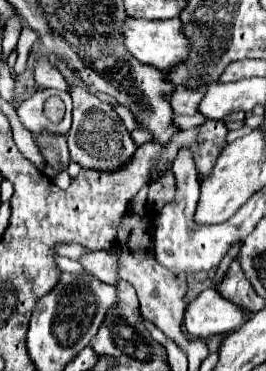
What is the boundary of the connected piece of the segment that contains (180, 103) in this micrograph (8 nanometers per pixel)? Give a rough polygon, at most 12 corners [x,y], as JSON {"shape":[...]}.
{"shape":[[178,86],[170,98],[176,115],[196,115],[204,91]]}

